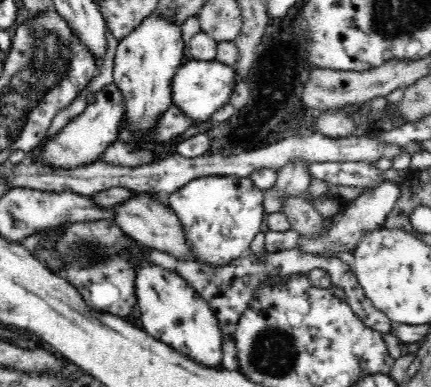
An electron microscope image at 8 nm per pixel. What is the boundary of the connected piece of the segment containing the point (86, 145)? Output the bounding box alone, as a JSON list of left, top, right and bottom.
[25,84,123,170]

